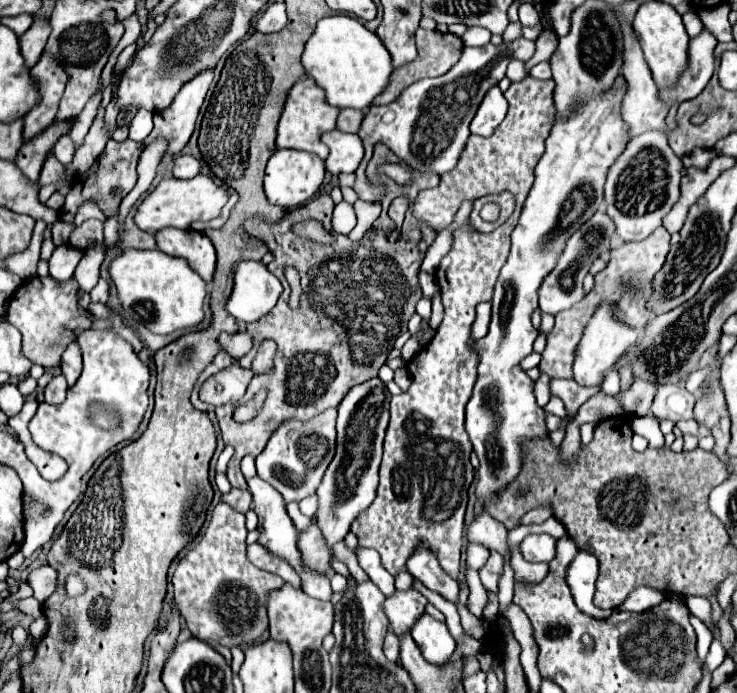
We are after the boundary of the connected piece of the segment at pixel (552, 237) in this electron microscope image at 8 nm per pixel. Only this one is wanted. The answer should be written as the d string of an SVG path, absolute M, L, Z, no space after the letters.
M622 82L624 88L618 92L618 96L604 96L606 92L600 92L598 96L592 96L578 108L578 116L572 116L570 120L560 120L550 130L550 136L546 140L546 152L540 158L536 170L534 170L534 186L524 202L520 220L512 232L512 246L506 264L502 266L494 294L492 294L492 322L490 330L484 338L476 340L472 344L472 350L478 358L478 380L474 384L474 392L470 402L466 404L466 432L470 436L470 442L474 446L474 452L480 458L480 480L476 486L478 500L486 502L492 498L498 490L502 490L508 482L514 480L514 476L520 472L520 442L524 438L536 438L544 436L546 424L544 424L544 410L536 404L536 398L532 394L532 380L522 372L518 366L524 356L532 352L532 344L538 338L538 330L532 326L530 316L534 308L538 308L538 290L542 280L556 268L558 258L568 242L568 238L594 216L594 212L602 204L604 196L604 180L608 168L614 164L614 160L624 152L626 148L626 122L620 116L620 102L626 92L626 82Z

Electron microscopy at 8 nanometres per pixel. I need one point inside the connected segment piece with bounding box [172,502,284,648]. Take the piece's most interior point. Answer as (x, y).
(222, 595)

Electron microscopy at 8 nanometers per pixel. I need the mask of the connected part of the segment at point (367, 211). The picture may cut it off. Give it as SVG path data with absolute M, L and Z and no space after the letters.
M358 200L354 204L354 210L356 210L358 222L356 222L354 230L348 234L348 238L358 242L364 236L364 232L372 226L372 222L380 216L380 204L378 202L362 202L362 200Z

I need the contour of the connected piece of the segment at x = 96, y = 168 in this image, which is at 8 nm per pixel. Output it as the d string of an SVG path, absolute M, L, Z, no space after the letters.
M126 138L124 142L116 142L116 140L108 140L104 152L98 156L98 160L92 164L92 168L86 172L86 180L82 186L72 186L70 192L66 194L66 202L60 210L60 220L64 222L74 222L74 216L76 216L76 210L78 206L88 200L88 198L96 198L96 202L100 204L102 212L106 216L112 216L116 210L118 210L118 204L120 204L120 196L114 192L114 188L122 188L122 194L128 194L136 180L138 180L138 174L136 174L136 164L138 164L138 158L142 154L142 148L144 144L142 142L134 142L130 138Z

